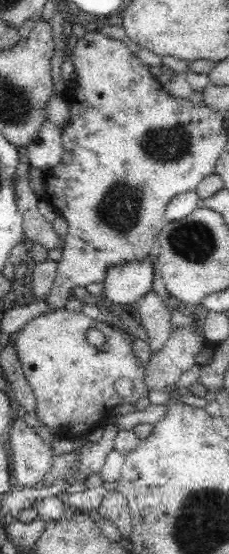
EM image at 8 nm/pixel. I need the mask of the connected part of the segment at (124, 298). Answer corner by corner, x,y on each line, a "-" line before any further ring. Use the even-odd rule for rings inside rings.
145,259
142,262
111,267
102,283
102,296
116,307
139,302
152,289
154,276
151,261

